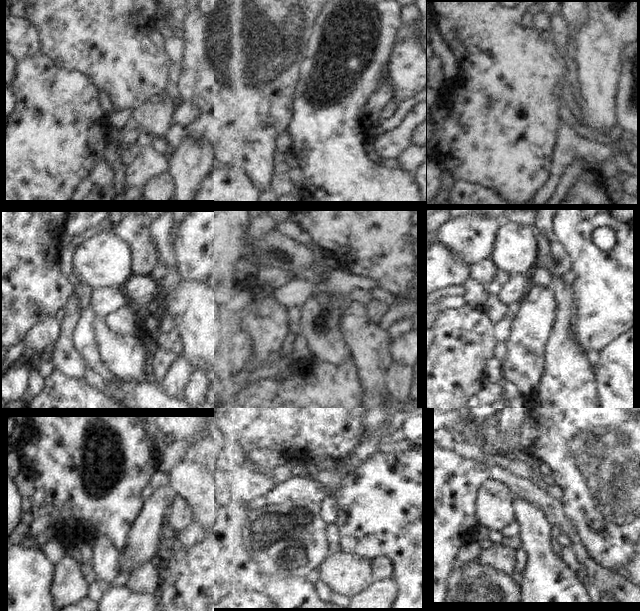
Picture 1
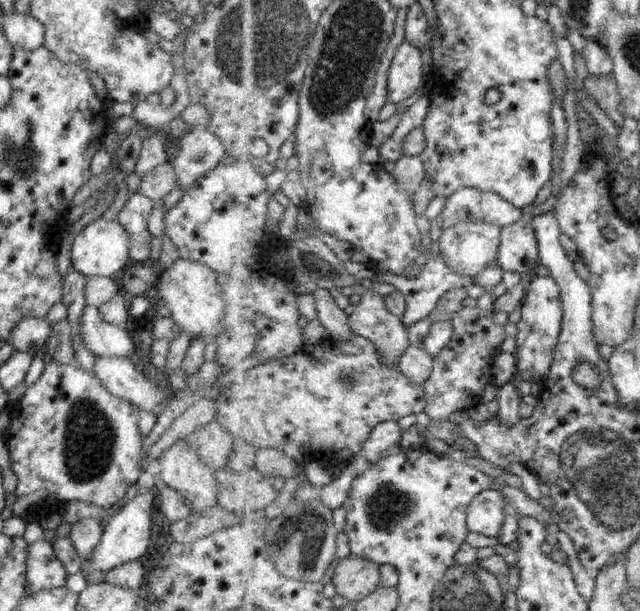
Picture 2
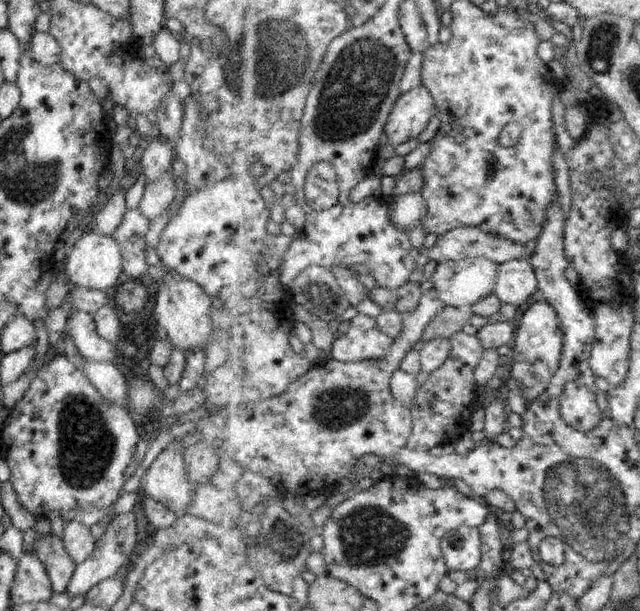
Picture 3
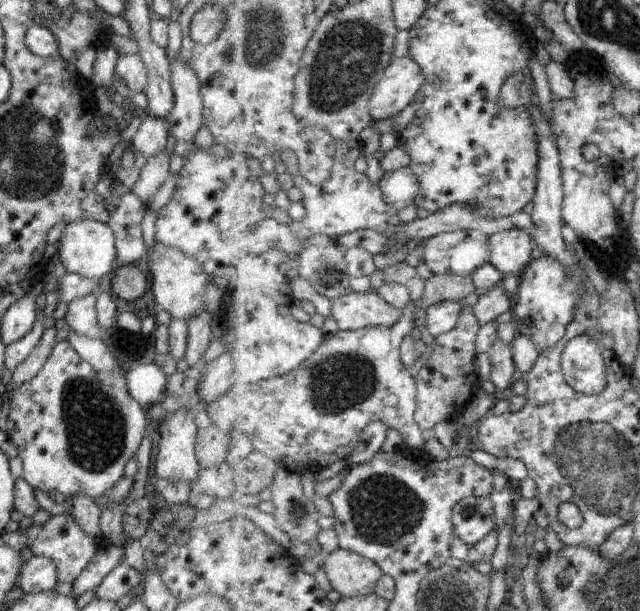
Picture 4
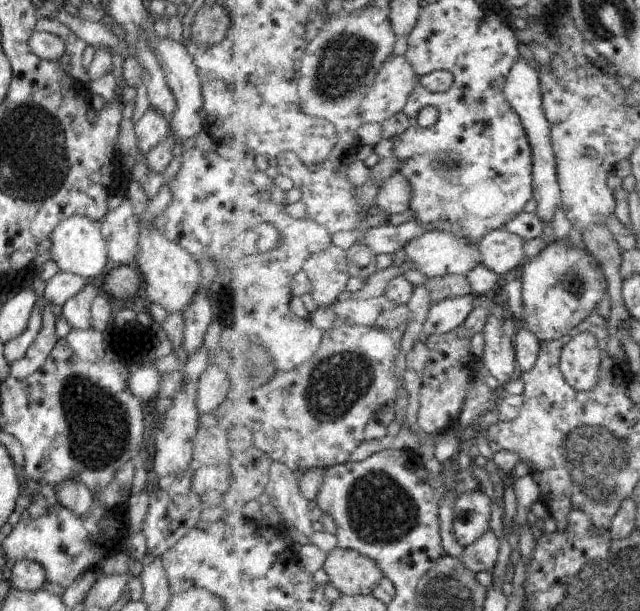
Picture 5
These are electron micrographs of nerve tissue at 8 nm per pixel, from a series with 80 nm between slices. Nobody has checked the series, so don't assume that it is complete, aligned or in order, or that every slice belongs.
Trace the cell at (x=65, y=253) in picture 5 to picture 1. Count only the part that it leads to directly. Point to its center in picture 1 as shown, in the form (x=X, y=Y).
(x=103, y=261)

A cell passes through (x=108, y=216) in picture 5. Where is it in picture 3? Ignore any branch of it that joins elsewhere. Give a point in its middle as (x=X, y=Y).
(x=130, y=235)

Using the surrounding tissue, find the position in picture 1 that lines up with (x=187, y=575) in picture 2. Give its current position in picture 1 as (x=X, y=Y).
(x=190, y=576)

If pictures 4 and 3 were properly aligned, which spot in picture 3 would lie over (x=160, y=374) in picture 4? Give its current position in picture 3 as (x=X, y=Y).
(x=154, y=390)

